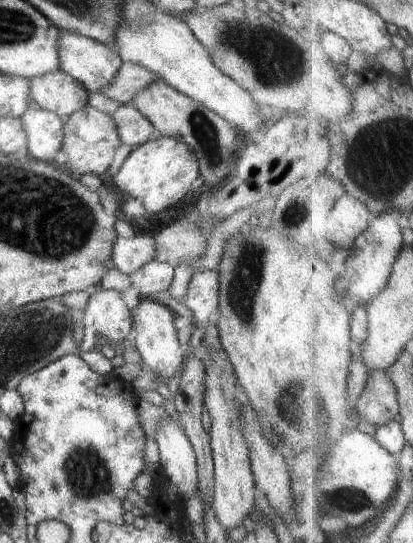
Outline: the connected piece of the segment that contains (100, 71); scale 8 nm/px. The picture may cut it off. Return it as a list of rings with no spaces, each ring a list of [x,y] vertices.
[[[58,31],[57,56],[59,68],[75,79],[87,93],[100,93],[117,74],[123,61],[109,47],[76,32]]]

